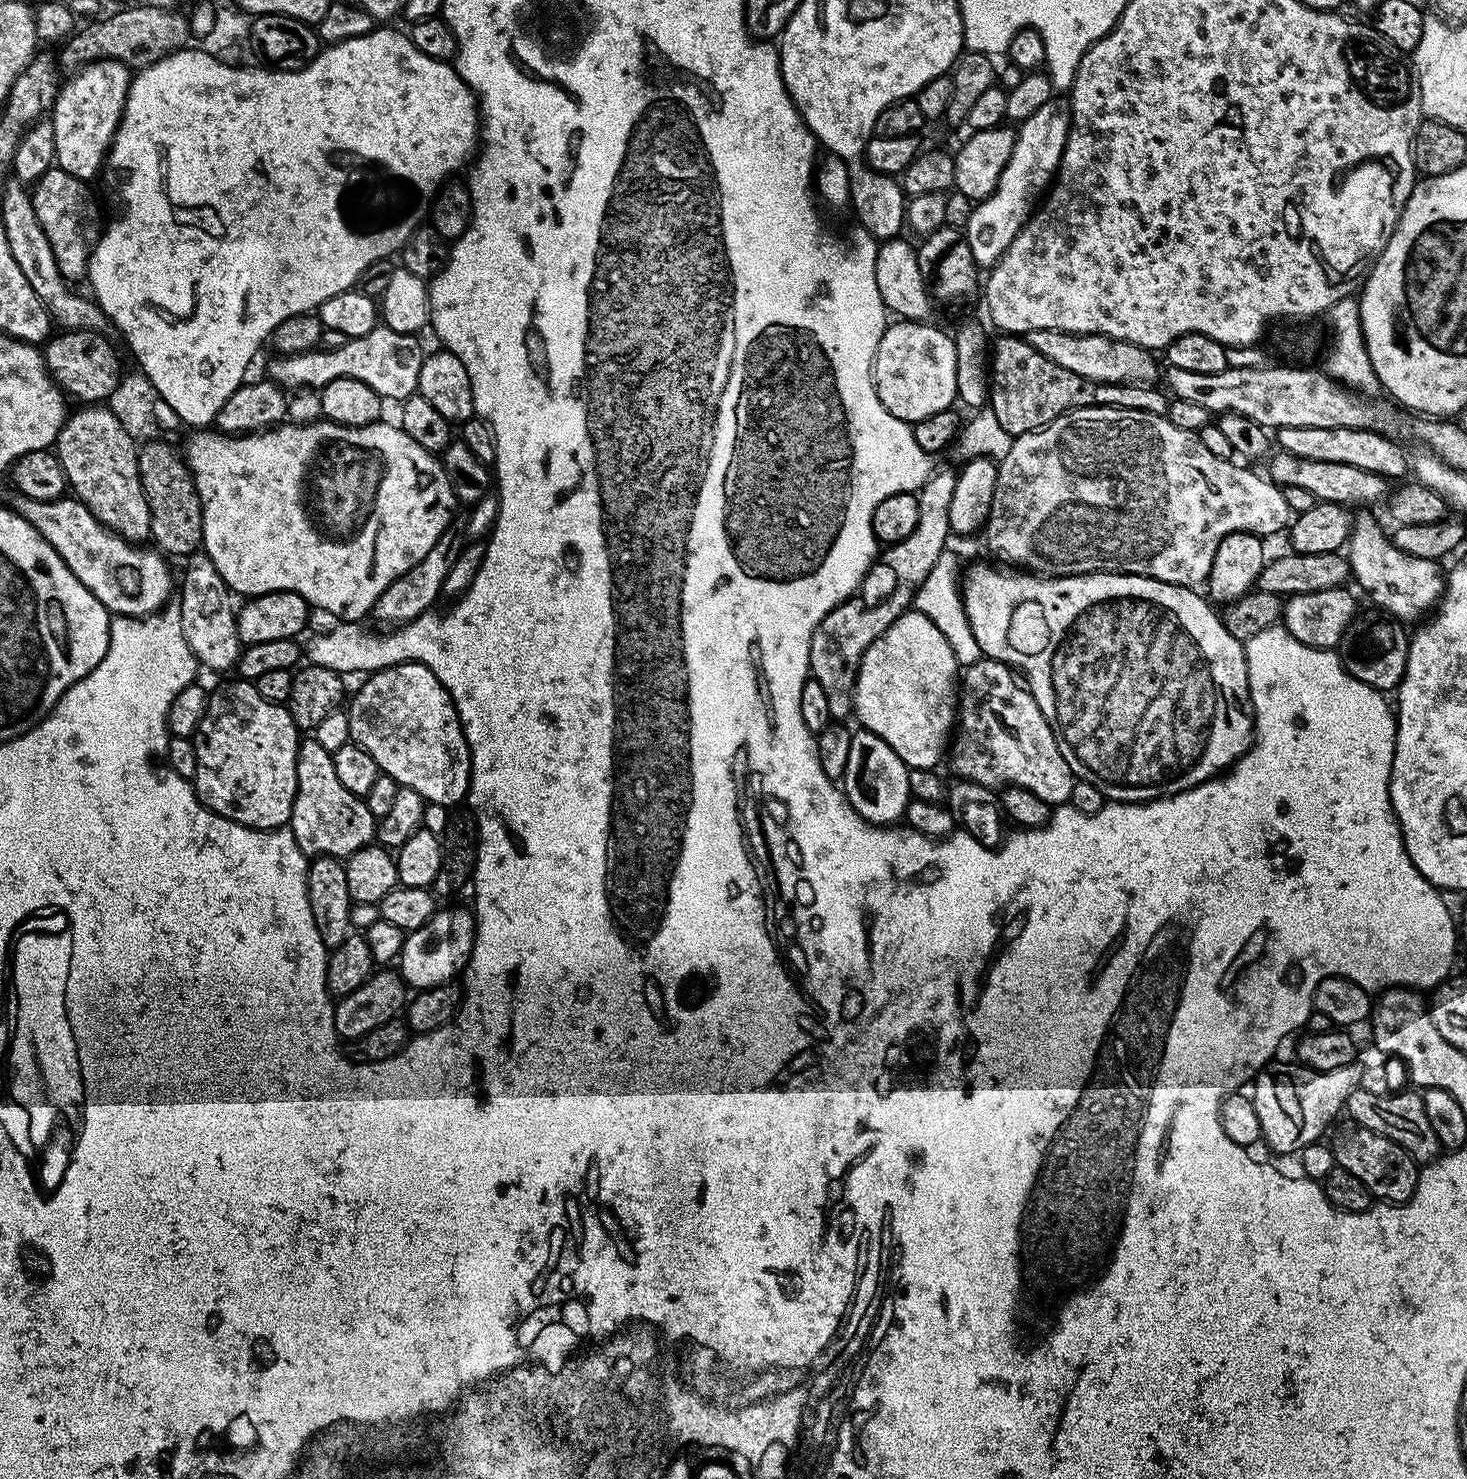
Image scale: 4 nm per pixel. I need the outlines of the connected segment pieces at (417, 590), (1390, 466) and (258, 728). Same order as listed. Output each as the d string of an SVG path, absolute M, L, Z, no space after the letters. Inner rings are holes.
M449 526L446 531L430 546L430 554L422 558L422 562L415 564L406 574L402 574L390 584L378 598L378 602L373 606L370 616L384 626L403 626L411 620L416 620L424 612L433 607L432 604L442 596L442 582L446 582L446 574L450 574L450 569L454 567L454 562L462 554L466 540L466 532L463 527Z
M1290 426L1279 429L1274 440L1278 443L1279 451L1289 452L1298 458L1314 458L1314 462L1346 462L1350 466L1358 466L1362 470L1370 470L1385 478L1400 476L1406 472L1406 456L1399 448L1397 441L1390 436L1383 436L1365 428L1299 428Z
M241 679L235 683L221 692L211 693L208 709L204 711L202 722L198 722L194 737L197 754L194 777L196 796L212 812L247 828L283 828L291 821L292 807L296 801L296 755L301 737L285 705L266 702L266 698L258 694L255 683Z

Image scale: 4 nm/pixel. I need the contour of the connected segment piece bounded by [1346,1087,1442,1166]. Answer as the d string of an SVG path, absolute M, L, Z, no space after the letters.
M1360 1087L1353 1090L1348 1096L1346 1112L1355 1123L1366 1126L1366 1130L1374 1130L1386 1138L1390 1138L1402 1150L1412 1155L1417 1165L1423 1166L1437 1156L1441 1155L1442 1147L1439 1138L1430 1126L1430 1119L1426 1116L1426 1107L1419 1091L1411 1090L1397 1091L1395 1094L1370 1094L1369 1091Z

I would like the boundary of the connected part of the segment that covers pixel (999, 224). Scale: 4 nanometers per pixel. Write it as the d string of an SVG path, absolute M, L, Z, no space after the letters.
M1059 102L1042 106L1042 110L1030 114L1030 118L1026 118L1019 125L1010 162L1006 162L1006 170L1002 170L998 186L985 200L979 201L973 207L966 229L974 262L981 269L991 269L992 265L1000 261L1020 227L1032 215L1042 194L1047 193L1056 171L1060 169L1069 127L1070 113L1064 104Z

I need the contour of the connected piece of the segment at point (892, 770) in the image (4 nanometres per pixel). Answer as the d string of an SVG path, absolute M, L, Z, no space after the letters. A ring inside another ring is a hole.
M856 730L852 733L842 791L862 819L872 824L892 826L903 817L910 799L908 770L908 765L890 750L890 746L886 746L886 742L882 742L882 738L878 738L878 734Z

